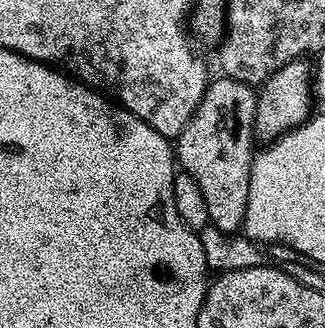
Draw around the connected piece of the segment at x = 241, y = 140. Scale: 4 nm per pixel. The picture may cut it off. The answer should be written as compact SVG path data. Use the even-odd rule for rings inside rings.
M220 75L209 80L208 89L202 95L190 123L181 131L174 141L174 157L179 168L198 183L198 191L202 191L202 199L206 199L206 211L211 228L220 233L239 234L244 228L246 219L246 203L250 199L250 171L254 148L254 130L256 128L256 95L253 86L242 83L238 79Z

